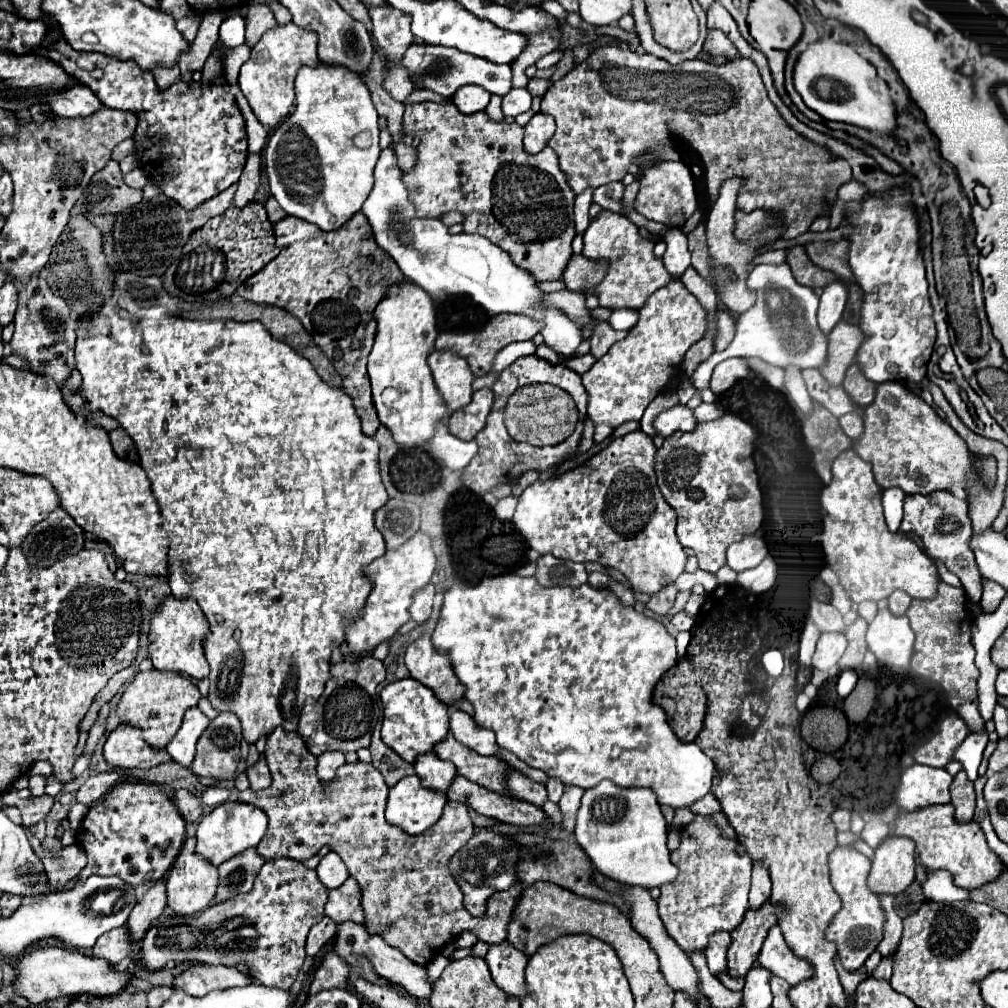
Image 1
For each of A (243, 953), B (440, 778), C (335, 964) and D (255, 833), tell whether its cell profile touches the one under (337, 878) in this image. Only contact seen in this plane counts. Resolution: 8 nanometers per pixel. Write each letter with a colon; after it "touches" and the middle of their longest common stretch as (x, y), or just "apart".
A: touches (321, 881)
B: apart
C: apart
D: apart

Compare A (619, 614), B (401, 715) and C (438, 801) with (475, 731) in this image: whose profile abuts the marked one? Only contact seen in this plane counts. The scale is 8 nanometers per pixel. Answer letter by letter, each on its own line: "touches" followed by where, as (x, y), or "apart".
A: touches (488, 729)
B: touches (449, 720)
C: apart

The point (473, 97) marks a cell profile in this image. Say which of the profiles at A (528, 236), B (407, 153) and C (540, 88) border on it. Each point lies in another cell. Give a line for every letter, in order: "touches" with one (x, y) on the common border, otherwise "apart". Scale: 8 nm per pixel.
A: touches (465, 113)
B: apart
C: apart

